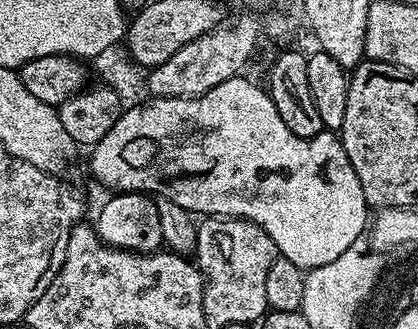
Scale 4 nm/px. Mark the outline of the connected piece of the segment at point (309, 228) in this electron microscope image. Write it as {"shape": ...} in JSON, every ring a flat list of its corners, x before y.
{"shape":[[241,74,230,78,222,82,222,86,214,86,214,90,194,98,157,97,137,108,125,107,110,134,91,145,93,178,116,192,124,192,110,197,100,217,94,220,96,232,105,244,145,254,163,245,158,208,151,195,170,198,191,214,201,212,199,215,204,218,254,222,270,234,279,255,305,270,334,262,338,254,346,254,346,250,361,239,363,232,365,235,370,224,370,209,366,194,362,194,362,182,358,182,358,174,354,174,354,166,350,166,350,158,346,158,339,135,325,130,314,138,298,138,298,134,282,122,278,106,274,106,267,91,246,77]]}

